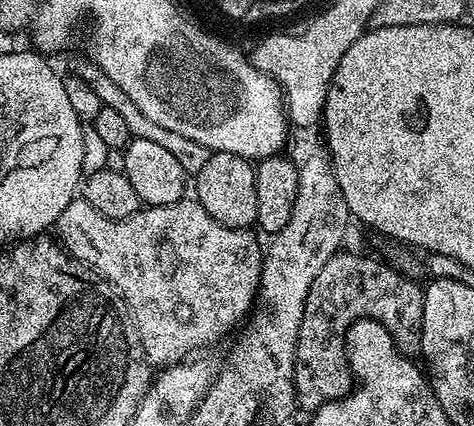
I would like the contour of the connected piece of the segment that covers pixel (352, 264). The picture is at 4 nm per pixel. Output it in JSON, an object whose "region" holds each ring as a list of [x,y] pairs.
{"region":[[[348,250],[327,258],[305,299],[295,350],[293,385],[297,387],[297,402],[302,409],[316,410],[353,391],[355,381],[345,356],[345,335],[357,320],[378,320],[406,356],[413,358],[420,353],[425,289],[417,282],[396,267],[388,268],[381,260],[356,256]]]}

